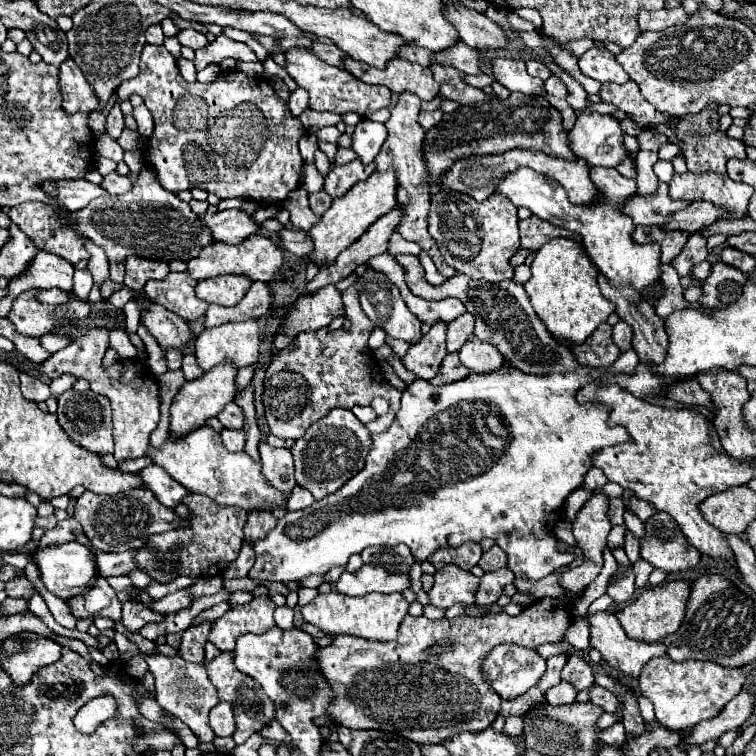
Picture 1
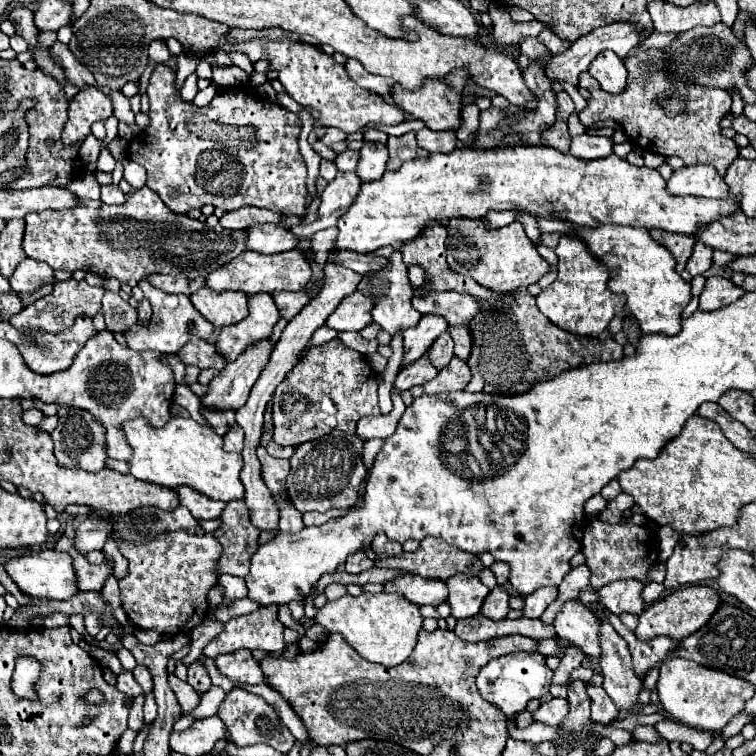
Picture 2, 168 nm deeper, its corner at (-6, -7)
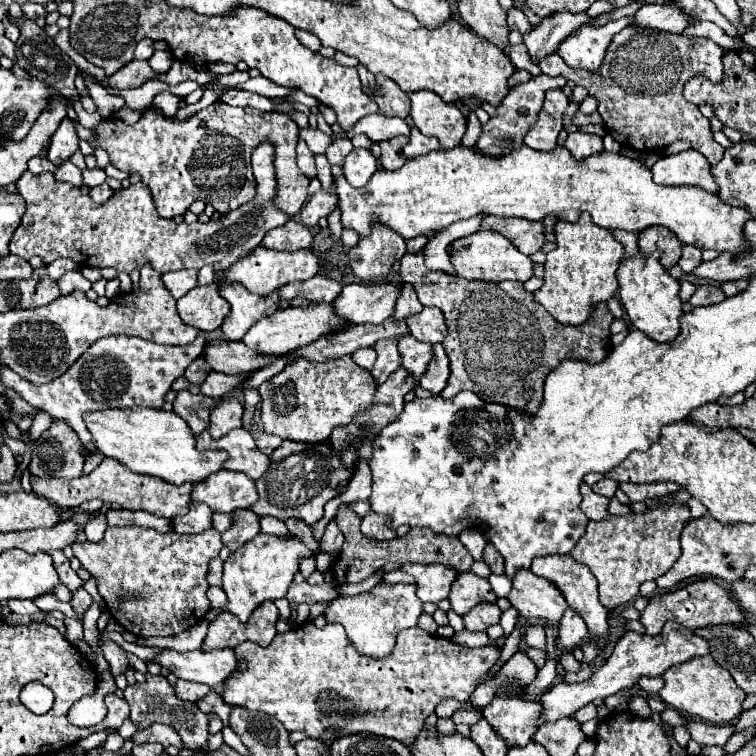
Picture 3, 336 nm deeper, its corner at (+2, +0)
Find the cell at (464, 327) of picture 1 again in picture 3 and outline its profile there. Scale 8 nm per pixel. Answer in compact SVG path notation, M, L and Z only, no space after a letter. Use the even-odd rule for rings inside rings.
M407 335L407 337L399 339L399 349L401 349L401 357L403 357L401 365L407 367L409 373L415 375L415 379L419 379L427 371L431 359L433 359L433 345L417 341L415 337Z

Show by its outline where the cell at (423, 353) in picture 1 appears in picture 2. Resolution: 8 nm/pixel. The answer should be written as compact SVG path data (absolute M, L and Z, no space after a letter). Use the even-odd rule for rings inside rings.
M421 356L413 366L403 368L395 380L395 390L401 394L405 390L411 390L413 386L423 386L427 380L433 380L437 376L437 368L431 366L427 356Z

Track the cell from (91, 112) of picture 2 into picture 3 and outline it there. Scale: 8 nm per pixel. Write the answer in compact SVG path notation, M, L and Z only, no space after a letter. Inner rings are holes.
M65 117L57 131L53 133L51 141L49 141L49 153L47 159L55 165L59 165L61 161L69 159L75 151L79 149L79 135L77 135L77 121L71 121L69 117Z

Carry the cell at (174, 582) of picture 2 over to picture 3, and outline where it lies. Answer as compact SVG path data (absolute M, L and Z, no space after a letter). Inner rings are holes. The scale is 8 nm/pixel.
M107 527L103 541L99 543L73 543L73 553L97 581L99 595L105 599L107 611L115 621L139 637L171 637L177 635L195 623L199 623L209 611L207 591L207 569L209 561L215 559L221 551L221 533L217 529L207 529L197 535L179 535L179 533L157 533L147 527Z

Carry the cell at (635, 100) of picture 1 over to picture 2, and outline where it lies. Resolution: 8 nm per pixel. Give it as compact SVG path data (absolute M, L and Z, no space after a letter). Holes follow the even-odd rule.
M665 48L629 52L629 56L625 58L629 80L625 90L619 94L607 94L605 90L601 90L595 78L583 72L579 84L581 88L587 88L591 92L591 100L587 102L587 108L579 114L579 120L581 124L589 126L597 120L611 118L623 126L627 140L641 152L655 152L659 156L679 156L687 166L709 162L723 176L729 164L739 156L737 144L721 136L721 126L719 126L719 120L727 116L731 110L731 94L721 88L701 88L695 84L671 80L665 68L665 54L667 54ZM669 96L687 100L685 112L667 114L661 108L661 102L667 100Z

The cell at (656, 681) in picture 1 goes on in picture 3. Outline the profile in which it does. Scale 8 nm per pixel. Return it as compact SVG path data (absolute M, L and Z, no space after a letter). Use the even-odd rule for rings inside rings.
M709 655L693 657L681 665L671 665L661 677L665 685L659 691L659 699L687 717L703 719L715 725L725 725L735 721L743 711L741 703L745 699L745 691L737 687L729 671L721 669L721 665L717 665Z

